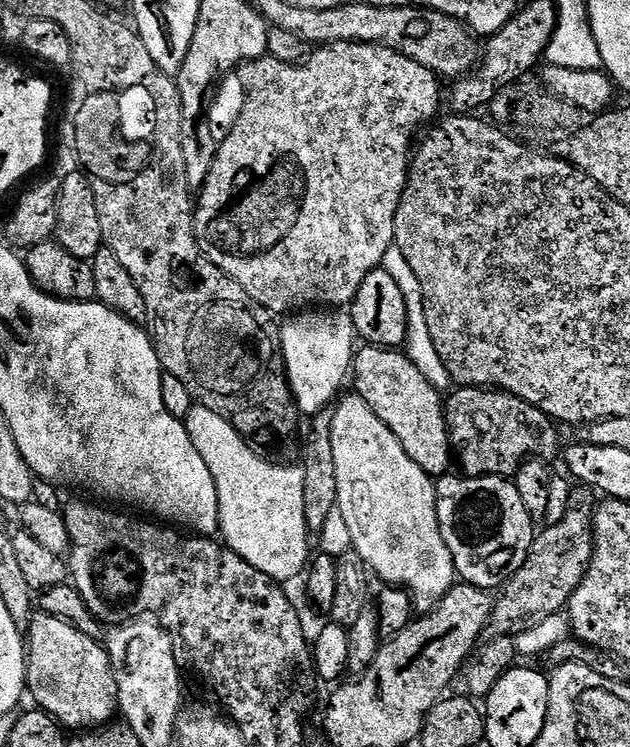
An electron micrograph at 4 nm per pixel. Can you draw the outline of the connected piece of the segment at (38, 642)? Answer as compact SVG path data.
M55 614L37 616L37 620L35 617L26 628L26 688L36 699L35 707L53 716L68 730L88 730L111 721L118 712L118 686L115 685L114 670L105 645L87 636L82 629L75 628L71 619Z

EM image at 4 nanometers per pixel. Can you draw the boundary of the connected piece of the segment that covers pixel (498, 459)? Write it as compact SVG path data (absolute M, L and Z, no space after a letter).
M460 386L455 390L457 392L452 397L444 400L444 421L448 423L451 451L464 467L461 468L463 475L512 478L519 471L521 464L529 458L548 458L555 450L557 425L541 408L535 408L530 402L509 392L490 388Z

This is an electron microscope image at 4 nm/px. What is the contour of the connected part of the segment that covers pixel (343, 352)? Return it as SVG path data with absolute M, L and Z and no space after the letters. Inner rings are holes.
M304 310L285 320L288 321L284 325L281 323L278 328L282 372L291 388L295 407L301 408L306 417L312 418L317 412L327 409L341 395L340 387L353 371L352 343L358 340L356 328L352 325L351 315L344 310Z

